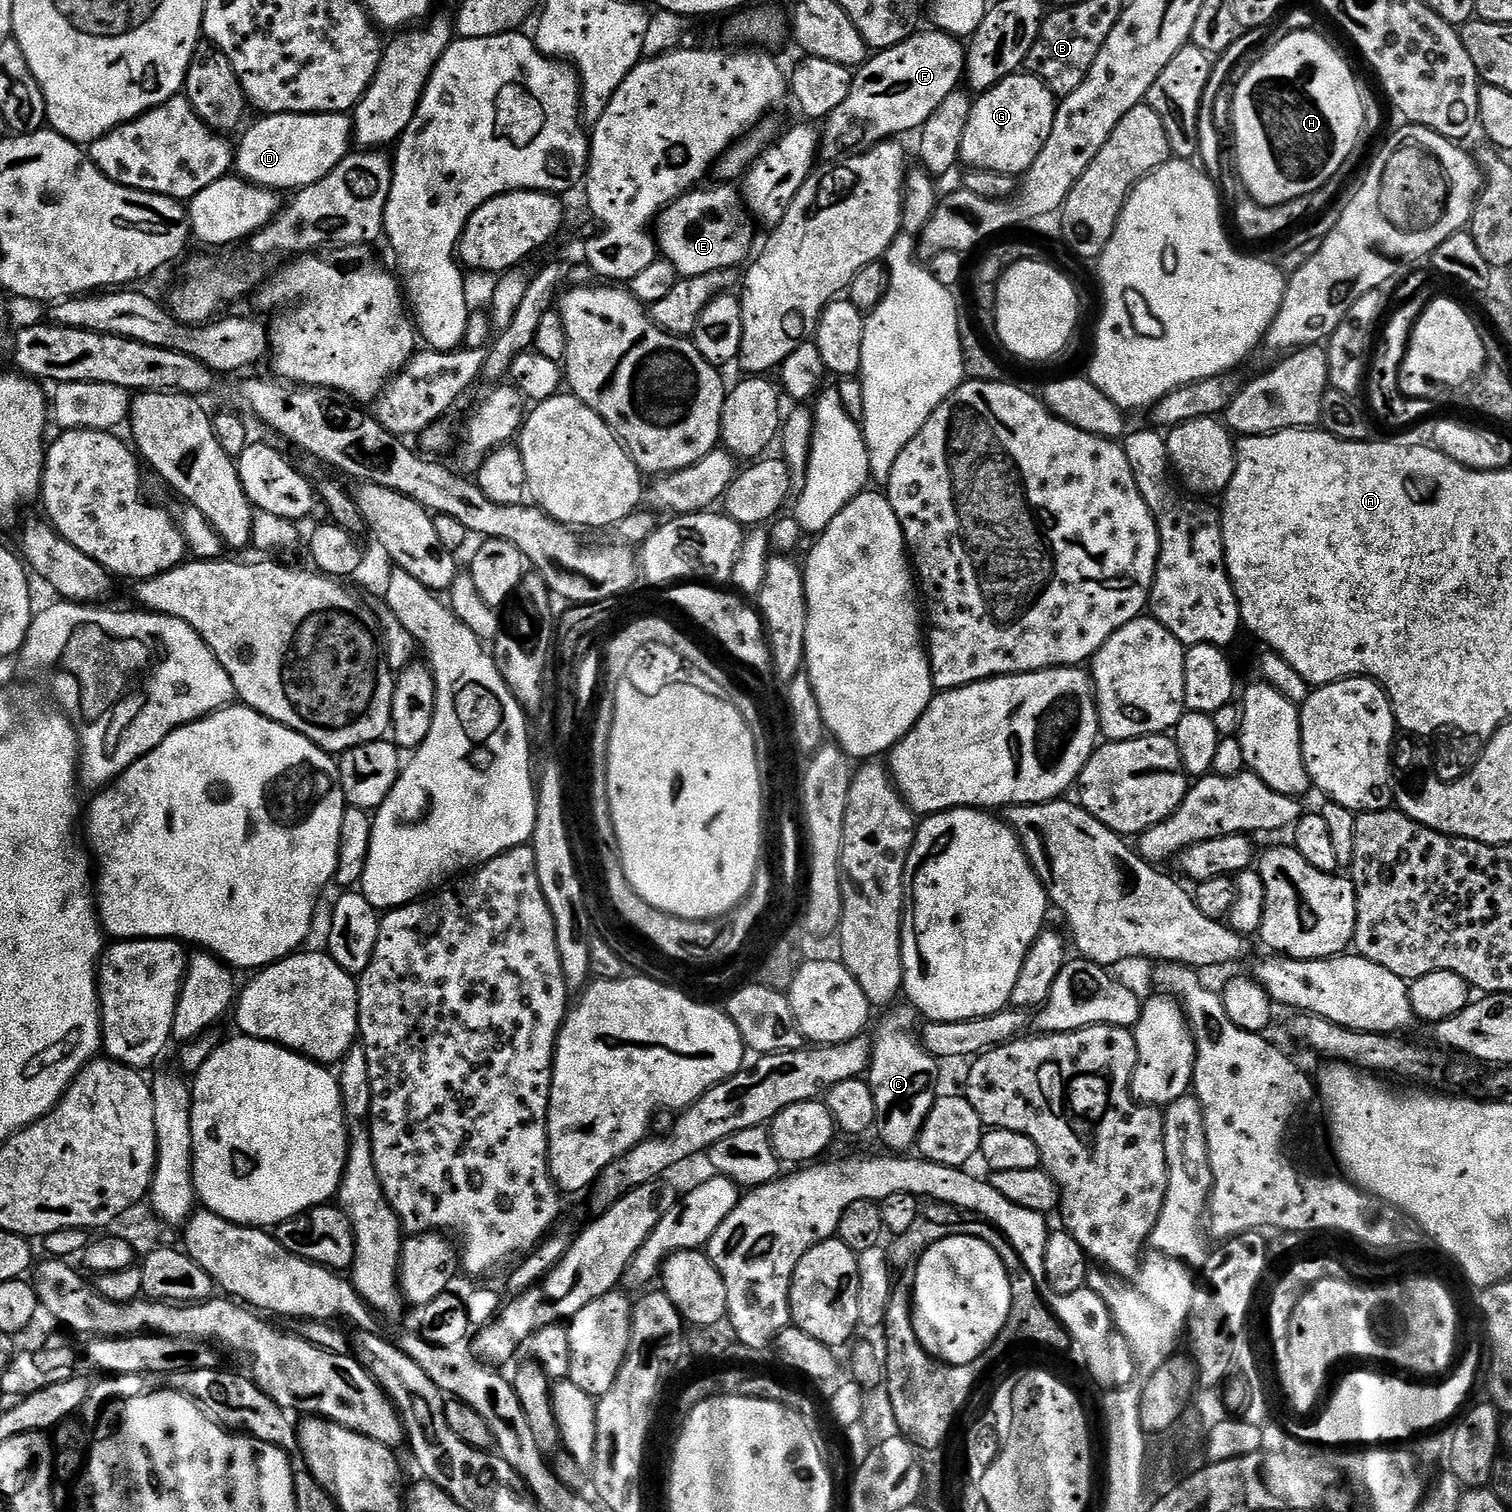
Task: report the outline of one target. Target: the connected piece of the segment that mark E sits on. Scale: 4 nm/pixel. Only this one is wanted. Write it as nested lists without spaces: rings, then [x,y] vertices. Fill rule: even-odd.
[[[724,182],[719,186],[721,188],[697,187],[659,209],[660,217],[654,227],[656,247],[659,255],[668,259],[677,277],[698,278],[698,274],[720,272],[723,268],[735,269],[736,264],[743,265],[753,255],[752,239],[756,232],[746,219],[742,197],[731,183]]]

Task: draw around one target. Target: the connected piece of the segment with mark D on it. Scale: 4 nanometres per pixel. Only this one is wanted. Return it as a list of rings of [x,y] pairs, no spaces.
[[[339,112],[319,114],[267,114],[257,124],[247,125],[248,133],[234,148],[234,168],[240,179],[263,188],[299,190],[326,178],[348,155],[354,144],[352,121]]]

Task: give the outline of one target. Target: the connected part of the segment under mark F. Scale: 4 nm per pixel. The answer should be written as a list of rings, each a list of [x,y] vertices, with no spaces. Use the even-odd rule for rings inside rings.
[[[917,31],[898,46],[869,55],[867,62],[855,69],[846,102],[826,118],[827,139],[841,140],[852,150],[855,144],[871,146],[900,138],[903,132],[915,133],[942,106],[942,98],[961,87],[966,72],[965,45],[947,32],[927,31]],[[859,124],[864,124],[864,133],[852,132]]]

